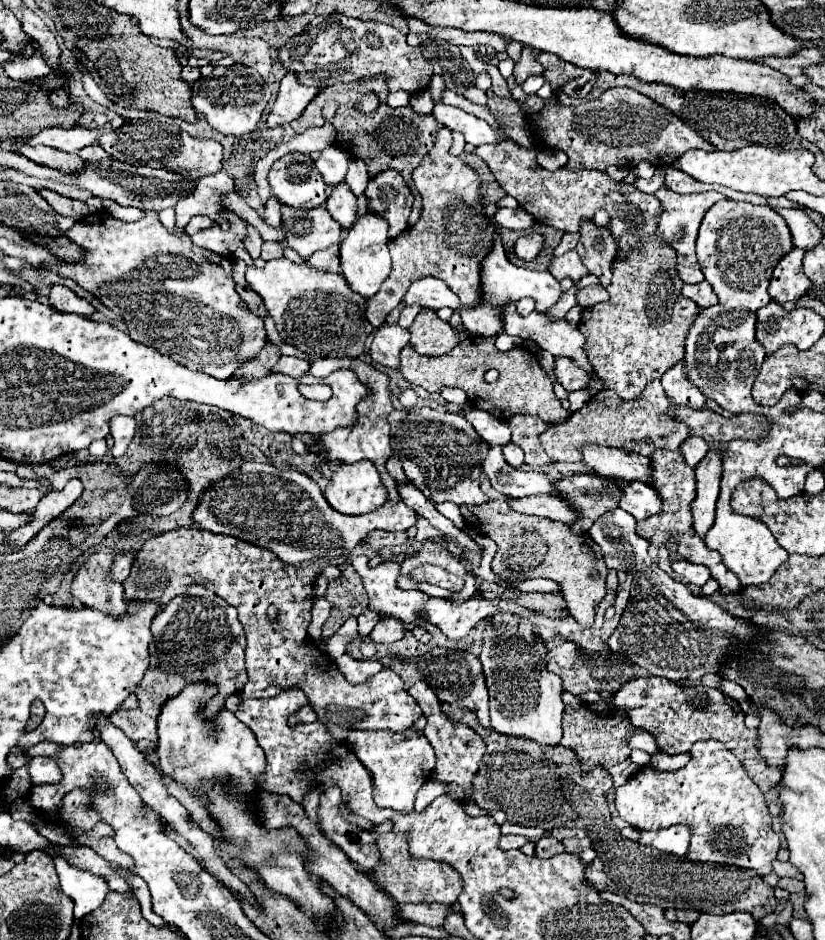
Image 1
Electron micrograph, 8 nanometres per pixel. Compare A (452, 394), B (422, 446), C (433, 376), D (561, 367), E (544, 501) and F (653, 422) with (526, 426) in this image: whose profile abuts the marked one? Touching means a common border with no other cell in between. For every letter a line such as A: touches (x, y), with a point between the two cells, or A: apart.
A: apart
B: apart
C: touches (531, 414)
D: apart
E: apart
F: touches (543, 446)

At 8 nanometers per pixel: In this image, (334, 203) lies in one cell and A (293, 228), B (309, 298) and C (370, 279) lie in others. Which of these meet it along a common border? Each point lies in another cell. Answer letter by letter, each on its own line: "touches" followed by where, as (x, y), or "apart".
A: touches (334, 220)
B: apart
C: touches (352, 226)

